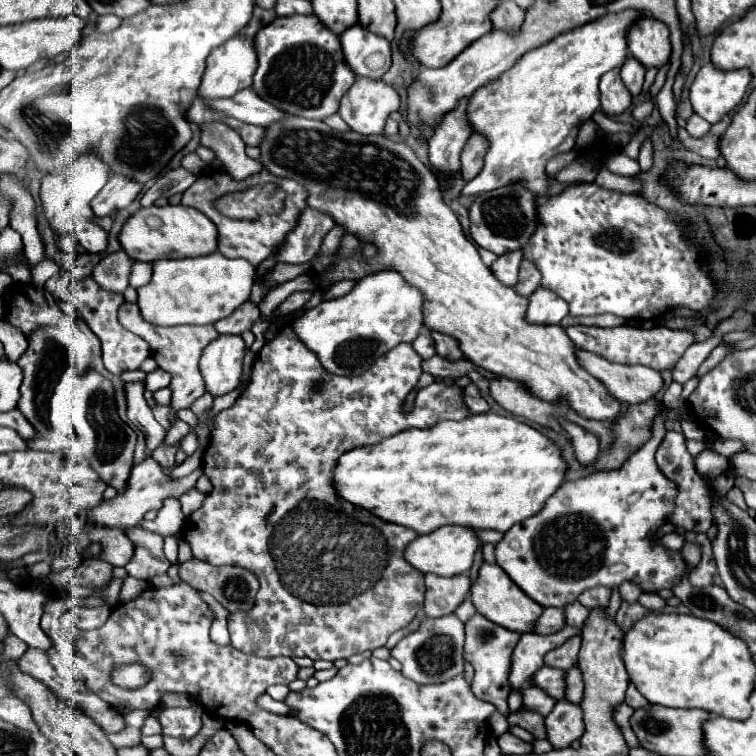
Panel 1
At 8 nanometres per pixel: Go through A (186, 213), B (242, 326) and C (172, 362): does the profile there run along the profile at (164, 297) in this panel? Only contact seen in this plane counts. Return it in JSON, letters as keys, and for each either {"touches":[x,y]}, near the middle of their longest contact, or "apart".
{"A":{"touches":[185,257]},"B":{"touches":[232,312]},"C":{"touches":[168,326]}}

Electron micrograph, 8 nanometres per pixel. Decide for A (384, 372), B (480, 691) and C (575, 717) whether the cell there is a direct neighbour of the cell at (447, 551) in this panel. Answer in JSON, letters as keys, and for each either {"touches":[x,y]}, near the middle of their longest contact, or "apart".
{"A":{"touches":[409,561]},"B":"apart","C":"apart"}

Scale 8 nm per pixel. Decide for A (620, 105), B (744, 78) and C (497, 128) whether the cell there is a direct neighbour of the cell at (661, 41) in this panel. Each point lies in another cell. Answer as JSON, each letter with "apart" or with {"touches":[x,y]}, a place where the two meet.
{"A":"apart","B":"apart","C":{"touches":[629,32]}}

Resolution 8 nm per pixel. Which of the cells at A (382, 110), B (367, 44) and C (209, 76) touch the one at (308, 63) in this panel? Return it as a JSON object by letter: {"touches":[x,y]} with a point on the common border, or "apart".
{"A":{"touches":[344,94]},"B":{"touches":[344,60]},"C":{"touches":[255,60]}}

